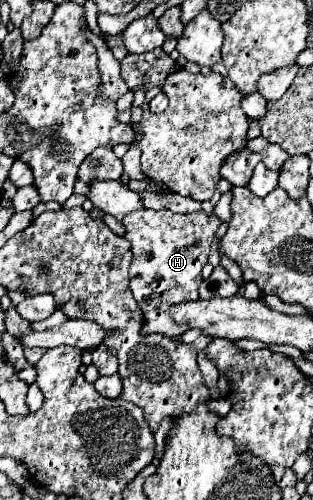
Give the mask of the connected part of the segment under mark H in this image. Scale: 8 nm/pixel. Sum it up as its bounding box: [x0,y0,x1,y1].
[124,209,220,337]

